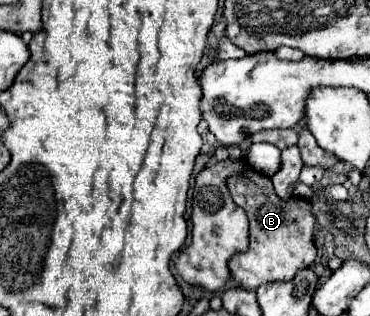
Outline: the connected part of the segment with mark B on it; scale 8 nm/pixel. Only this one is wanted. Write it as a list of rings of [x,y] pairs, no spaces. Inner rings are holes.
[[[246,169],[242,177],[234,177],[228,183],[234,203],[242,207],[250,219],[250,247],[246,253],[238,253],[230,259],[228,267],[232,279],[242,289],[258,289],[270,281],[290,281],[300,269],[308,269],[316,261],[312,203],[302,197],[280,199],[272,187],[268,175],[254,169]]]

